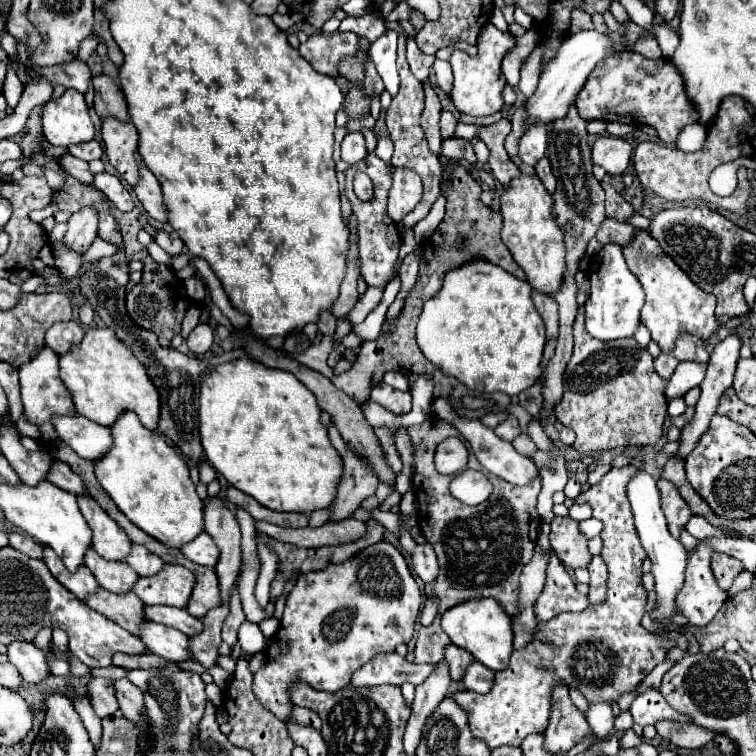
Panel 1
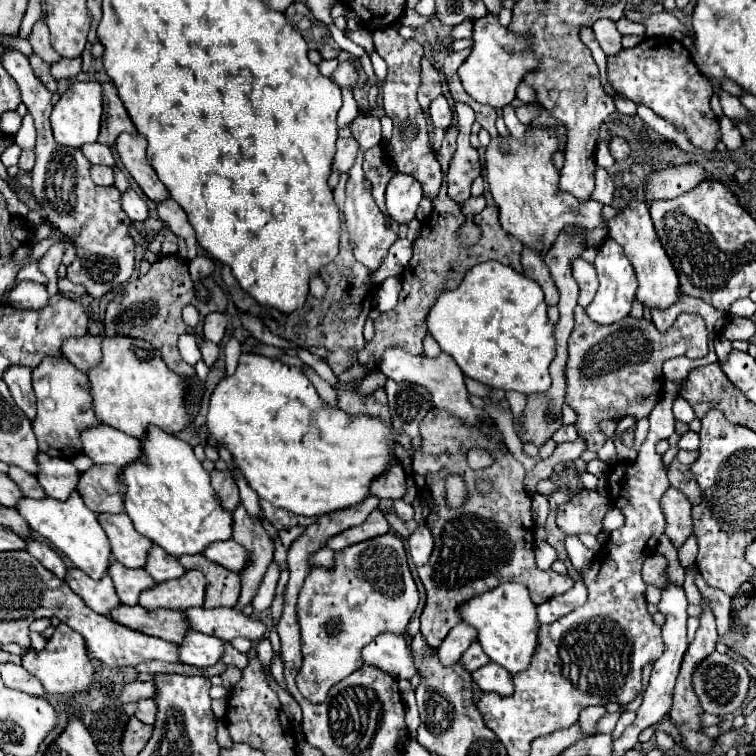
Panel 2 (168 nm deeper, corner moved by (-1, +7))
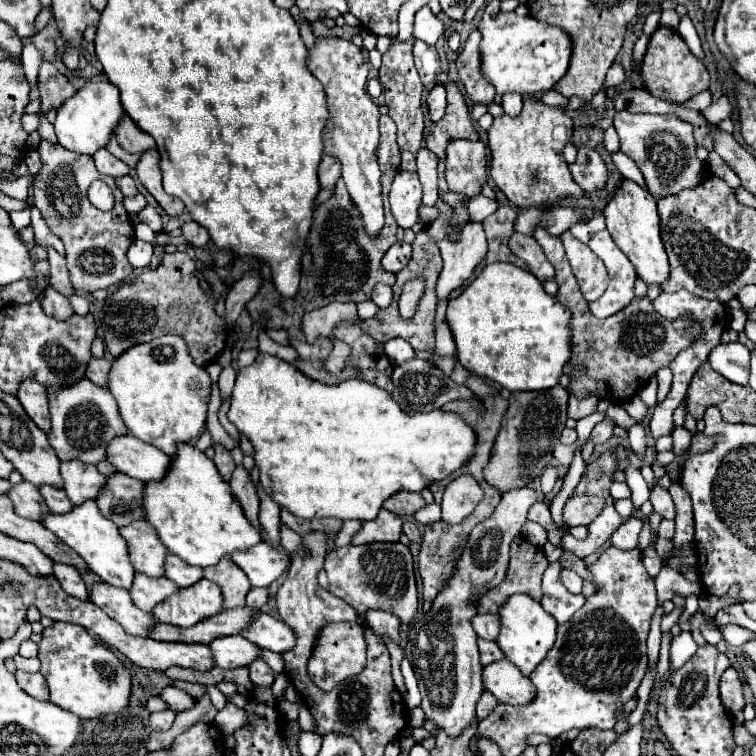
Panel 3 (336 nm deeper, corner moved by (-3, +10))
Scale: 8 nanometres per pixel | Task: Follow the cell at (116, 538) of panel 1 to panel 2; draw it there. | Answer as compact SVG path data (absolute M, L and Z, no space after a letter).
M121 512L121 514L97 514L97 520L105 528L105 534L109 536L113 558L125 564L127 568L143 568L145 556L151 548L151 540L135 532L131 518L125 512Z

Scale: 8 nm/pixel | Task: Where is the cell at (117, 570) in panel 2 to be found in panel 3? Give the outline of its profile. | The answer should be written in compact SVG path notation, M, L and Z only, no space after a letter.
M137 573L129 593L131 593L133 603L139 609L153 611L153 607L157 603L165 601L165 597L169 597L169 595L173 595L177 591L179 591L179 587L171 579L167 579L167 577L153 579L153 577L145 577L143 573Z

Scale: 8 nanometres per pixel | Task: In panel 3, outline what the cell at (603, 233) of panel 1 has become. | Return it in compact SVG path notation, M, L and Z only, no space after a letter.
M527 95L523 101L523 111L517 117L501 115L493 119L489 127L489 149L491 149L491 177L495 185L507 195L507 199L517 207L529 205L551 205L563 201L565 195L583 197L583 189L577 187L569 173L569 165L561 151L571 141L573 121L567 111L549 107L541 99Z

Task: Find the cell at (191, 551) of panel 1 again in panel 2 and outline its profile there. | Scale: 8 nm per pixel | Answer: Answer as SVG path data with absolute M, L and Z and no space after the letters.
M221 540L221 542L209 544L203 550L203 556L231 572L239 572L247 562L247 554L243 546L239 546L235 540Z

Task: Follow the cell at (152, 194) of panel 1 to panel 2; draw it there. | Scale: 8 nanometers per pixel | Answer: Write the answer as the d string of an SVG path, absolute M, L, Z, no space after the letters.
M169 196L167 200L161 200L157 206L157 214L159 218L169 226L169 230L181 238L185 238L189 254L187 260L193 260L197 256L197 240L195 240L195 232L187 222L187 214L183 212L183 208Z

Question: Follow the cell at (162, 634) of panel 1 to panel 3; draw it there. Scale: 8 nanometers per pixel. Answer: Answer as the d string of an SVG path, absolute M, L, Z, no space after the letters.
M231 635L231 637L219 637L209 643L213 655L215 655L215 665L221 669L237 669L237 667L247 667L255 659L261 657L261 649L247 641L241 635Z

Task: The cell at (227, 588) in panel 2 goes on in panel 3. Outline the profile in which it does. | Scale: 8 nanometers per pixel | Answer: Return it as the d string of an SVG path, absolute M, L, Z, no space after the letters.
M223 557L219 561L219 565L205 567L205 579L213 581L221 587L225 609L245 605L245 597L251 589L251 583L245 577L245 573L229 557Z

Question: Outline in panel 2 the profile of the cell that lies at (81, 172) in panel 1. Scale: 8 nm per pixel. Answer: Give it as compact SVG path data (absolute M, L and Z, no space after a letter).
M91 166L91 180L99 186L111 186L113 170L109 166Z

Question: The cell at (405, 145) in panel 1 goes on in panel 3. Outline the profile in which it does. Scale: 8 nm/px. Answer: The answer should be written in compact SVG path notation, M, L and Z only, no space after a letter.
M393 39L395 45L383 55L383 65L379 69L379 81L383 85L383 95L385 95L385 105L389 107L389 117L397 125L397 143L401 149L401 169L405 171L415 171L415 155L421 149L421 139L423 139L423 107L421 107L421 79L413 63L411 55L411 41L399 43Z

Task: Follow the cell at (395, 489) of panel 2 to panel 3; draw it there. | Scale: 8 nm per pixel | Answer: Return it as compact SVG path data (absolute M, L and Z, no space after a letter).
M399 491L393 497L389 497L383 505L387 511L395 513L395 515L415 515L419 509L425 507L425 501L421 497L421 493L407 493L407 491Z

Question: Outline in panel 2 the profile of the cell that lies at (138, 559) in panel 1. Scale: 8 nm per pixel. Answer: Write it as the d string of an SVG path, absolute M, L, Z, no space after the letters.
M153 544L151 552L147 554L145 570L151 574L155 582L179 578L185 574L185 568L179 564L179 560L175 560L173 556L167 556L167 552L163 552L163 548L159 548L157 544Z

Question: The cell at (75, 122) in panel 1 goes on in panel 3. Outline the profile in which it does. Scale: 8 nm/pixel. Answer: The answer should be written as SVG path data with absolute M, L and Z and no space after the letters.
M89 81L83 89L79 89L71 99L67 99L61 109L57 111L57 121L55 121L55 133L59 137L59 143L79 155L91 155L97 149L107 147L111 135L115 133L117 125L121 123L125 111L121 105L119 89L111 85L109 81Z

